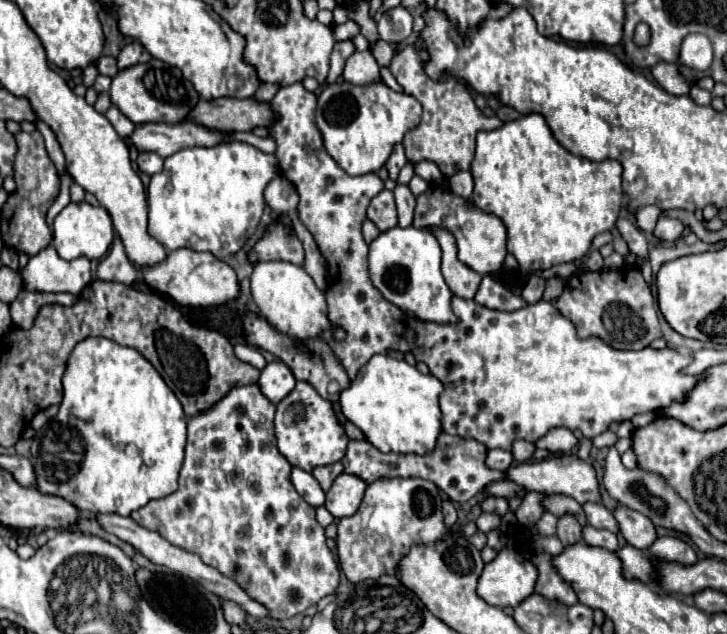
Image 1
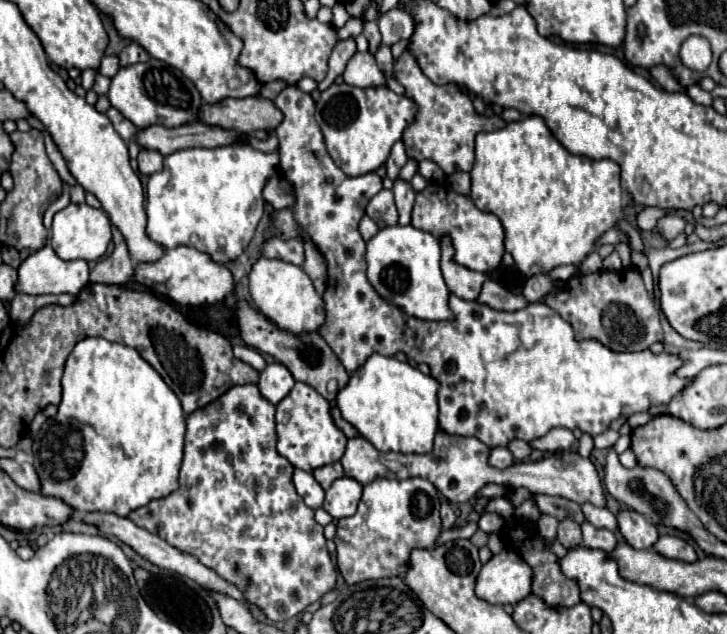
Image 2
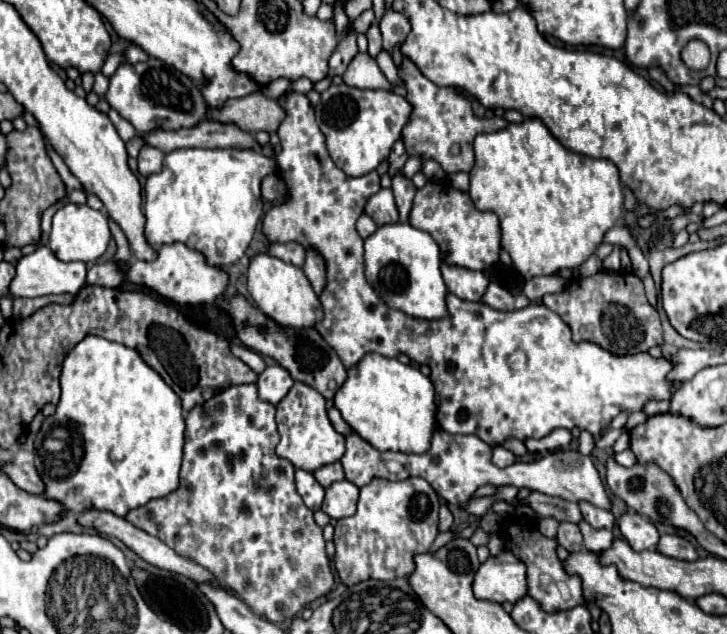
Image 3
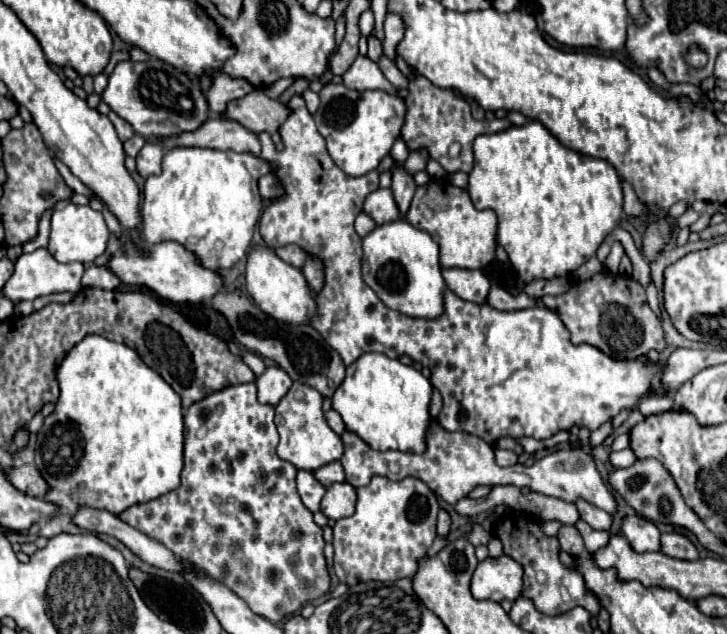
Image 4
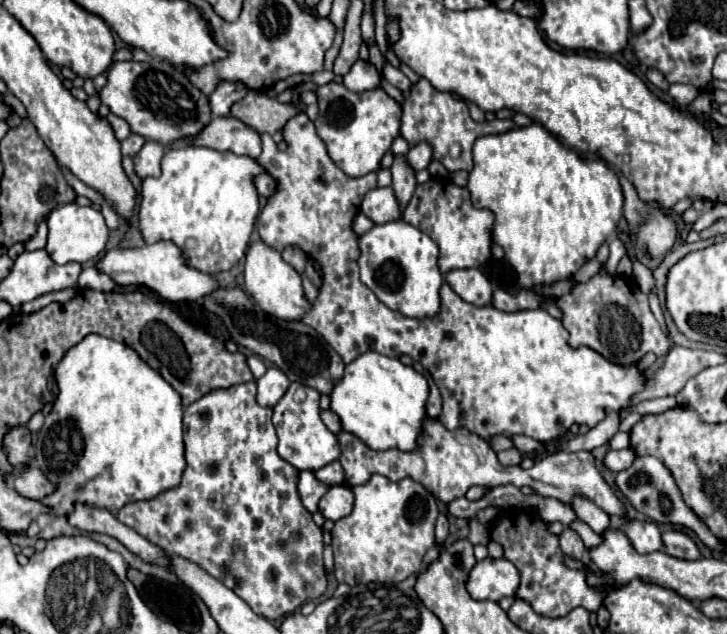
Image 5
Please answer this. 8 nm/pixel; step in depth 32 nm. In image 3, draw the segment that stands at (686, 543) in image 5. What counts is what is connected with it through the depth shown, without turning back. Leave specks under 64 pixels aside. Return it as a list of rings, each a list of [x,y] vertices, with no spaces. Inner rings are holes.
[[[664,534],[664,536],[660,536],[658,552],[666,554],[670,558],[678,558],[678,560],[698,560],[696,548],[686,538],[676,536],[676,534]]]

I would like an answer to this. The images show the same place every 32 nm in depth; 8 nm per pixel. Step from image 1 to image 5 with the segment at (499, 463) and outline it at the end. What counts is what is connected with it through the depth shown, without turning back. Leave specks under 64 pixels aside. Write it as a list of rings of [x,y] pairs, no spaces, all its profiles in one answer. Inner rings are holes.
[[[516,448],[502,450],[502,452],[498,452],[498,460],[500,460],[500,464],[504,464],[504,466],[516,466],[516,464],[520,464],[520,460],[522,460],[522,452],[516,450]]]

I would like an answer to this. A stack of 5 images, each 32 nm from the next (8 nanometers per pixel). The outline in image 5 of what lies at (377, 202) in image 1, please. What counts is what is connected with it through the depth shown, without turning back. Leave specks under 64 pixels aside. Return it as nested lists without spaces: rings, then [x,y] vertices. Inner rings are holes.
[[[390,186],[386,188],[374,188],[368,192],[362,200],[360,212],[368,216],[374,224],[386,224],[392,220],[398,220],[402,216],[400,204],[394,196],[394,190]]]

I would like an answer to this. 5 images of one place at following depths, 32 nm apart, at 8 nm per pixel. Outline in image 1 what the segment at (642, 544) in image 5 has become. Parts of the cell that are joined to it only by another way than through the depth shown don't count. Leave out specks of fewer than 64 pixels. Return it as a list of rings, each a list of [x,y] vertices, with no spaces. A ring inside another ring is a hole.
[[[618,506],[618,510],[614,512],[618,524],[620,524],[620,532],[626,538],[626,542],[638,550],[646,550],[654,544],[654,540],[658,538],[654,524],[650,522],[650,518],[646,518],[644,514],[626,508],[626,506]]]

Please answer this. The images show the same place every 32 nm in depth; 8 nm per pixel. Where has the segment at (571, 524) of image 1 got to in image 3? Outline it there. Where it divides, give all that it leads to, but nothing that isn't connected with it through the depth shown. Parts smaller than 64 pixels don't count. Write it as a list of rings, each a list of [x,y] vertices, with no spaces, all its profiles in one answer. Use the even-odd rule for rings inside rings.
[[[562,522],[560,528],[558,528],[558,544],[562,548],[566,548],[568,552],[578,552],[582,550],[582,534],[578,530],[576,524],[570,524],[570,522]]]

